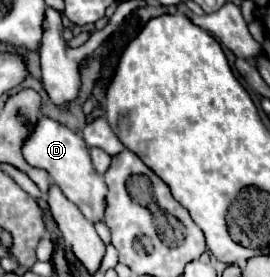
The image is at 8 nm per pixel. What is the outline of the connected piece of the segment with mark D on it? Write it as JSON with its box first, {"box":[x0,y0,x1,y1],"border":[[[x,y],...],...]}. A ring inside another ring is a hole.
{"box":[22,116,108,222],"border":[[[42,116],[34,128],[34,134],[24,142],[22,154],[30,166],[44,168],[54,180],[54,184],[60,186],[64,196],[70,202],[74,202],[90,222],[104,220],[104,204],[106,204],[108,188],[104,184],[104,178],[98,176],[98,172],[94,170],[88,154],[88,146],[78,132],[58,124],[56,120]]]}

